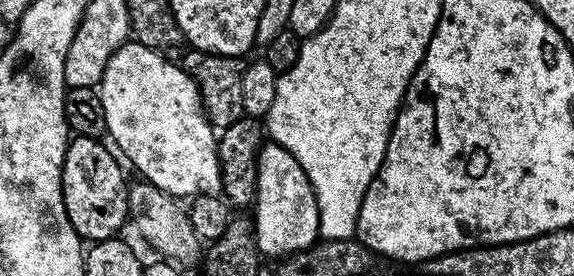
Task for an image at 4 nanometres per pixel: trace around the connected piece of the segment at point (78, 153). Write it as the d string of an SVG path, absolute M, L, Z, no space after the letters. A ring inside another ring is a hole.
M76 135L69 142L64 154L60 184L64 186L66 213L70 217L70 225L74 225L74 229L84 241L113 238L119 232L116 230L130 219L129 184L124 183L124 171L120 168L121 160L115 154L112 156L102 144L100 139Z

